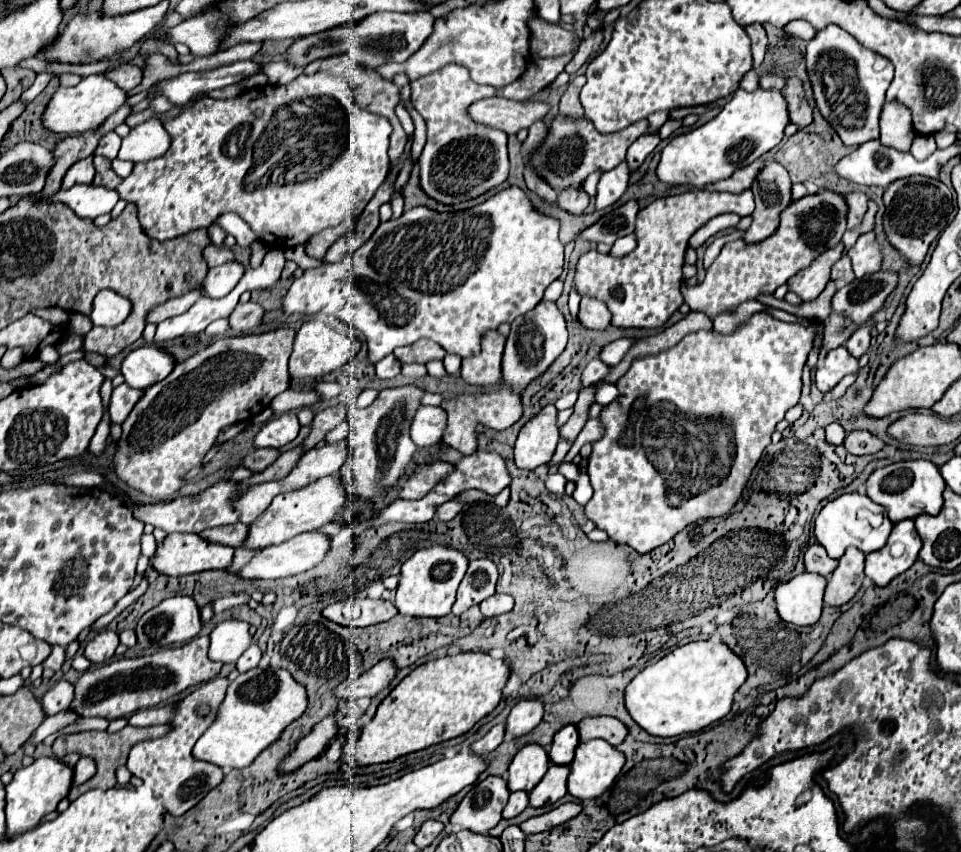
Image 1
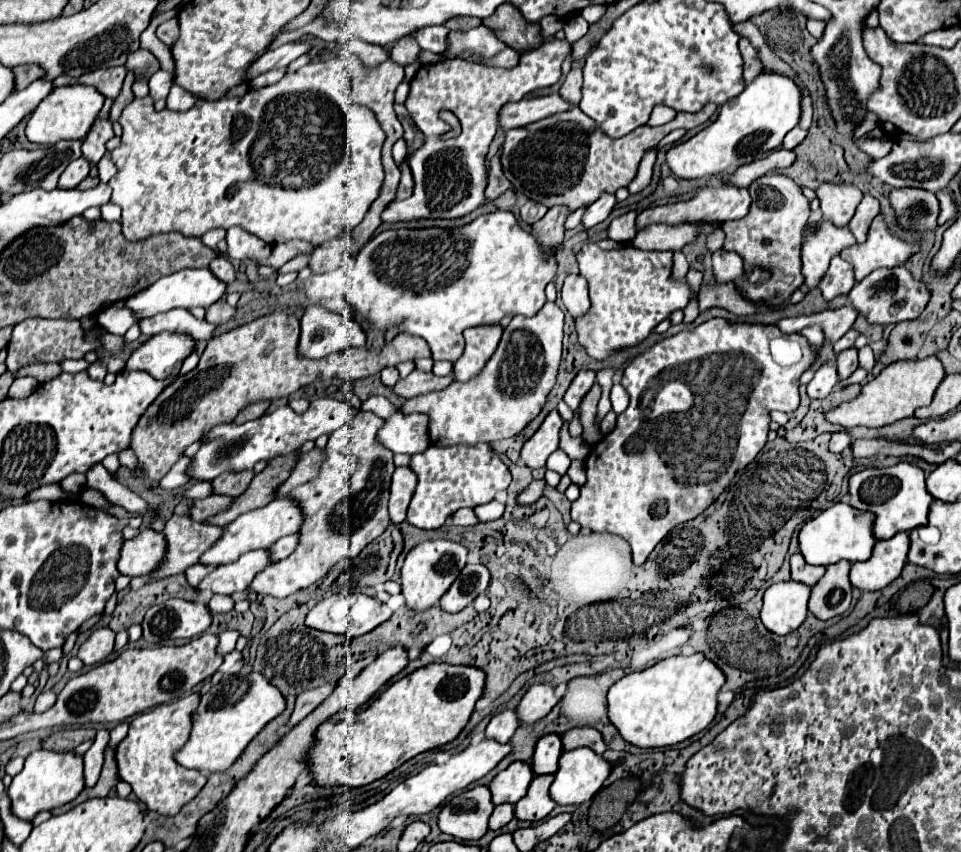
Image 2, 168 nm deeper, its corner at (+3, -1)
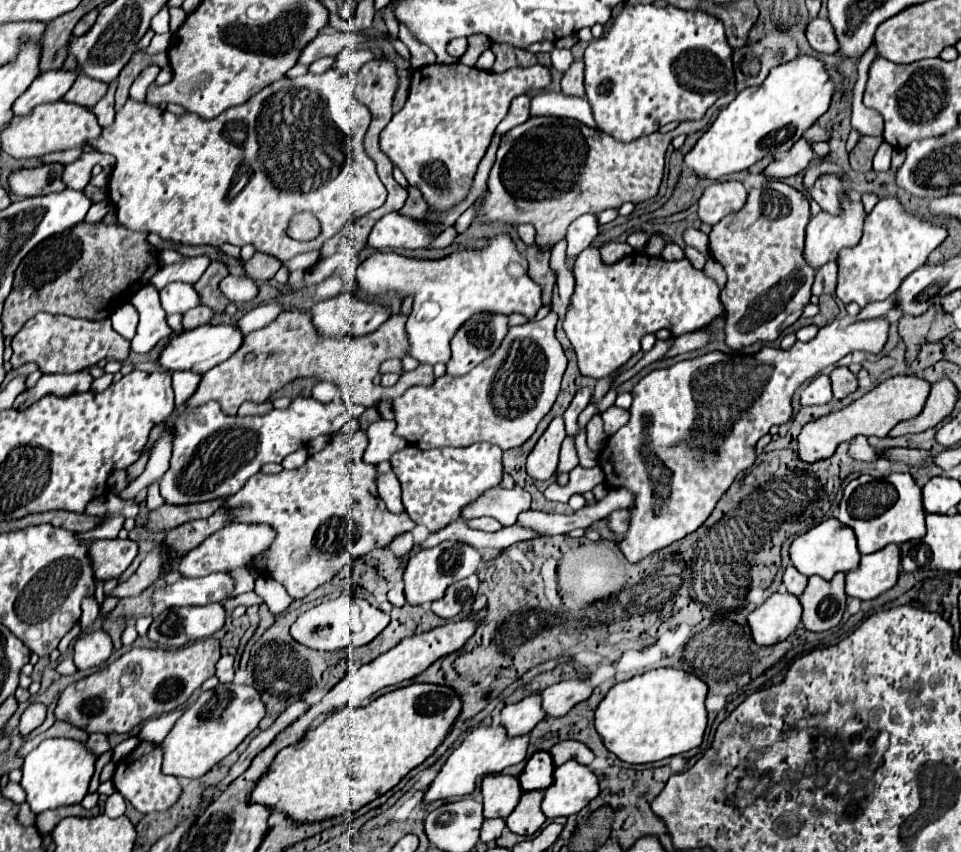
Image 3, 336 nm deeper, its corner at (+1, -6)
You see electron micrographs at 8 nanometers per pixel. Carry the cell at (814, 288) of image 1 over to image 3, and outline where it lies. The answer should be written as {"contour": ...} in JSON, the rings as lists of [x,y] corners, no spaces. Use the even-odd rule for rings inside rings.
{"contour":[[[843,200],[843,208],[845,212],[841,216],[819,212],[807,224],[803,256],[813,270],[819,270],[819,266],[835,260],[839,250],[859,244],[865,220],[863,204],[859,200]]]}

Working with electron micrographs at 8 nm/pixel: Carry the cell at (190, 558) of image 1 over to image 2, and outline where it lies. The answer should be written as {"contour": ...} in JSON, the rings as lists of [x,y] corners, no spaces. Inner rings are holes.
{"contour":[[[145,529],[137,537],[123,541],[117,569],[121,575],[145,577],[147,573],[157,569],[163,555],[165,555],[163,533],[157,533],[153,529]]]}

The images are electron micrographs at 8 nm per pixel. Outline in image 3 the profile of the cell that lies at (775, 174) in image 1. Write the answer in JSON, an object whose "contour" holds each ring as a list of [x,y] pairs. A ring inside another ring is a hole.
{"contour":[[[767,180],[763,186],[753,188],[749,192],[747,204],[739,214],[723,218],[713,226],[709,238],[711,256],[723,266],[727,274],[727,286],[721,292],[721,302],[727,310],[727,326],[725,326],[725,342],[739,350],[753,342],[773,342],[787,326],[791,326],[803,312],[803,306],[811,298],[811,286],[815,278],[815,270],[803,258],[803,242],[805,242],[805,226],[809,222],[809,200],[805,194],[795,190],[793,186]],[[775,286],[779,286],[779,298],[761,298],[769,294]]]}

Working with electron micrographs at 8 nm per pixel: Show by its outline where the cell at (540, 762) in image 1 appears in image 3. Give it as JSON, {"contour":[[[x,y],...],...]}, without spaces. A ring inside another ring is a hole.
{"contour":[[[491,774],[483,778],[481,794],[485,818],[507,818],[519,804],[523,790],[519,786],[519,778],[507,774]]]}

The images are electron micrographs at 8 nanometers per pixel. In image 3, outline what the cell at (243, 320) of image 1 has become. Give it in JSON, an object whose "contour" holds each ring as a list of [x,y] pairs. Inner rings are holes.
{"contour":[[[201,304],[201,306],[189,310],[189,312],[183,316],[183,326],[185,326],[185,330],[187,330],[187,328],[205,326],[205,324],[209,324],[215,316],[217,316],[215,310],[211,310],[209,306],[203,306],[203,304]]]}

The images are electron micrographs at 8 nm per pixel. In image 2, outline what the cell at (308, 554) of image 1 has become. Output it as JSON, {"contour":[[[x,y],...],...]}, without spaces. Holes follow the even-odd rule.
{"contour":[[[267,549],[249,551],[249,553],[241,555],[237,561],[219,565],[217,569],[213,569],[195,589],[199,593],[209,589],[215,595],[231,595],[235,591],[245,591],[249,587],[249,583],[253,581],[253,577],[269,565],[271,565],[271,561],[269,561]]]}

